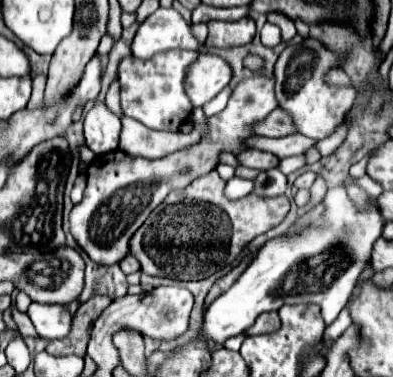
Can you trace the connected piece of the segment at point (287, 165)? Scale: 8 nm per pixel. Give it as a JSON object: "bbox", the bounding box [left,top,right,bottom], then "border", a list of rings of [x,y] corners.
{"bbox":[278,154,305,176],"border":[[[305,154],[291,156],[279,161],[278,169],[288,176],[290,173],[302,168],[305,165]]]}

